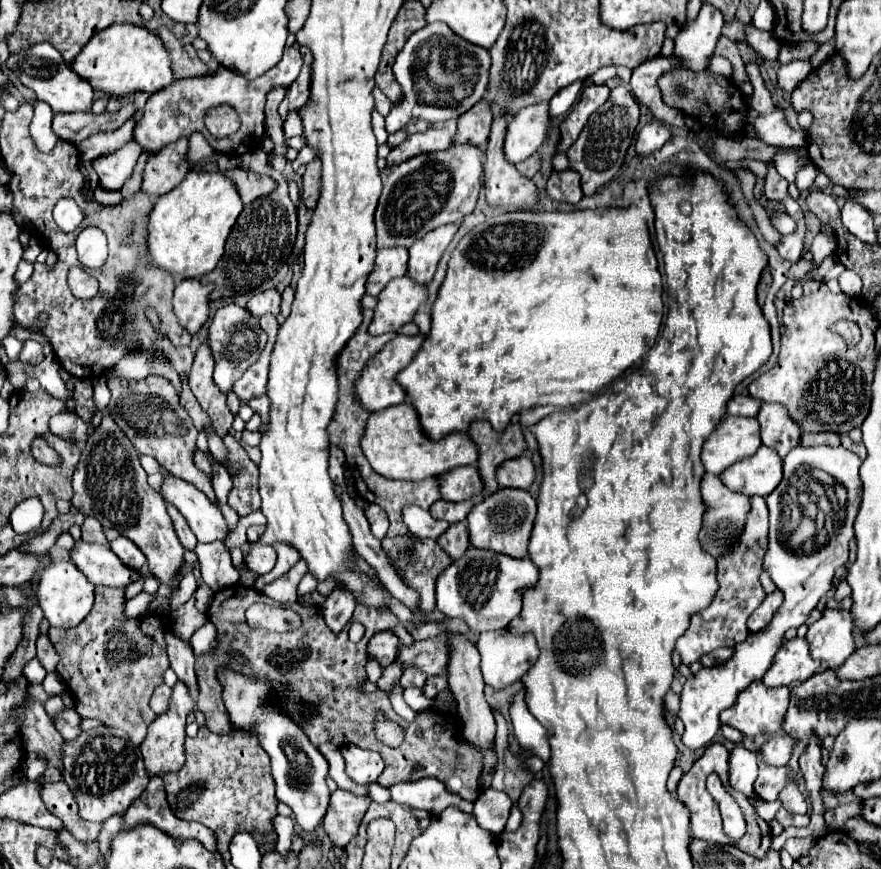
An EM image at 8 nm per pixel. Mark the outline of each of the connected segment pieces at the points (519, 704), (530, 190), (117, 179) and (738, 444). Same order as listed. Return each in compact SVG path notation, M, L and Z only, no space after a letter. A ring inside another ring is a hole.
M524 690L518 692L514 696L514 704L510 708L510 720L514 726L514 736L518 738L518 742L524 748L528 748L530 752L536 752L540 758L547 762L551 754L547 730L536 718L532 718L532 714L530 714L524 701L524 694Z
M498 114L488 138L486 164L484 164L486 200L492 206L504 204L504 206L528 208L538 200L538 188L534 186L532 180L524 178L514 168L514 164L510 164L504 158L502 152L504 132L506 132L506 116Z
M130 140L118 152L94 160L94 170L100 178L98 186L102 190L120 190L124 182L132 176L140 154L142 154L140 146L134 140Z
M724 416L718 428L706 438L702 464L710 474L722 474L728 466L754 454L760 446L760 426L756 418Z

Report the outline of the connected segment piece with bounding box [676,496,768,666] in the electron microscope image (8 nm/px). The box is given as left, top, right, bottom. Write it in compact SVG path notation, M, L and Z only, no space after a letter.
M754 496L752 510L748 514L748 522L746 522L738 548L718 562L720 588L716 590L710 606L692 616L690 628L676 642L676 650L680 652L680 658L686 666L698 662L702 654L706 654L714 648L720 648L720 646L732 648L732 646L744 642L744 638L748 636L746 620L766 598L766 592L760 584L762 558L766 554L766 546L768 546L768 506L766 506L764 498Z

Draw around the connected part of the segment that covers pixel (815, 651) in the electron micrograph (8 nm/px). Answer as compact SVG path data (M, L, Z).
M824 610L822 618L808 628L806 634L810 656L826 662L830 670L840 668L854 652L852 616L848 610Z

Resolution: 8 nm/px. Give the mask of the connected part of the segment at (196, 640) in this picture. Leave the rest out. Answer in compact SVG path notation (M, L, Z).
M206 620L206 624L202 628L198 628L192 638L190 638L192 650L196 656L204 656L204 654L212 654L218 648L218 640L216 640L216 628L210 620Z

